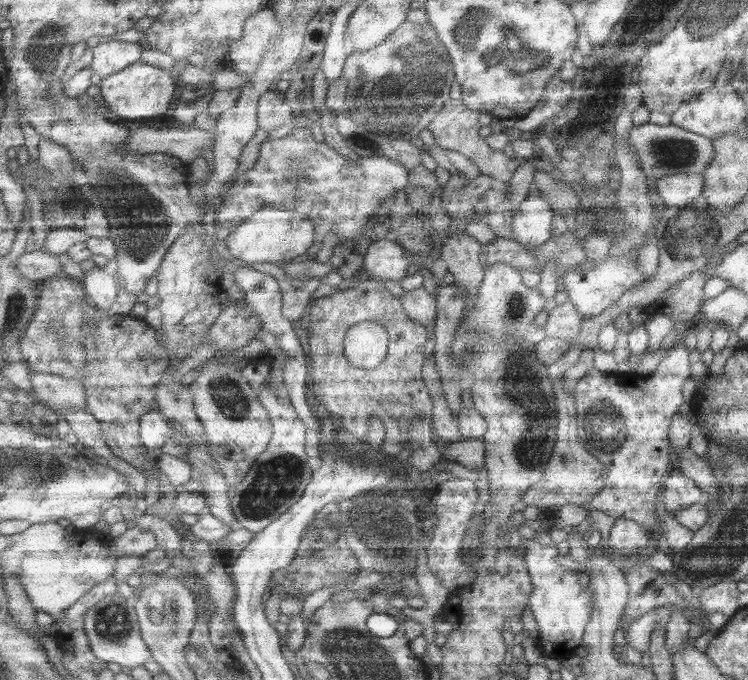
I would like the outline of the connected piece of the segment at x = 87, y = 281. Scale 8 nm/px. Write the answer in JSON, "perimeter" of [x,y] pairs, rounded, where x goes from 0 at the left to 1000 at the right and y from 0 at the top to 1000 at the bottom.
{"perimeter":[[[130,391],[122,400],[111,403],[108,418],[114,421],[116,444],[130,456],[143,456],[156,441],[156,429],[162,424],[162,412],[156,409],[156,403],[146,403],[143,397]]]}

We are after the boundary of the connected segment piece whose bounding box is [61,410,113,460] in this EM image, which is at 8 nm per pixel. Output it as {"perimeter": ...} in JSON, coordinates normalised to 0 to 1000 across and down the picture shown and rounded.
{"perimeter":[[[95,603],[95,606],[90,606],[90,612],[82,612],[82,615],[87,615],[92,621],[95,635],[100,635],[100,641],[106,644],[106,650],[114,659],[124,662],[130,671],[135,671],[140,676],[151,674],[151,662],[138,641],[138,626],[130,618],[130,612],[124,612],[122,606],[114,606],[114,603]]]}

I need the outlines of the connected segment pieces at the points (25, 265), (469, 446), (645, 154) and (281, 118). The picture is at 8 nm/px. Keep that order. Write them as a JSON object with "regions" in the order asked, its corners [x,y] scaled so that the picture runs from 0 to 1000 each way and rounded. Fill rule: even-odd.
{"regions":[[[[36,371],[23,382],[23,400],[28,406],[33,406],[41,415],[63,415],[71,406],[84,403],[82,388],[79,388],[79,376],[66,374],[66,371]]],[[[616,647],[616,650],[606,650],[606,653],[595,653],[587,656],[592,665],[592,674],[600,679],[611,679],[616,685],[622,685],[624,691],[640,694],[648,688],[651,682],[651,656],[648,647]]],[[[857,182],[846,185],[838,194],[838,212],[849,224],[854,247],[860,250],[862,262],[886,262],[894,256],[940,256],[940,250],[953,238],[953,206],[940,203],[934,197],[908,191],[905,185],[876,185],[876,182]]],[[[360,132],[346,147],[346,188],[352,194],[365,194],[389,182],[389,171],[392,162],[373,135]]]]}

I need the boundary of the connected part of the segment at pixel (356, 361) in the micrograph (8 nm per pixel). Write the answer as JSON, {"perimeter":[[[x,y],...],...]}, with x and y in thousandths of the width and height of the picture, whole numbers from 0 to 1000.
{"perimeter":[[[483,474],[464,488],[461,521],[480,544],[504,544],[520,524],[523,494],[501,474]]]}

